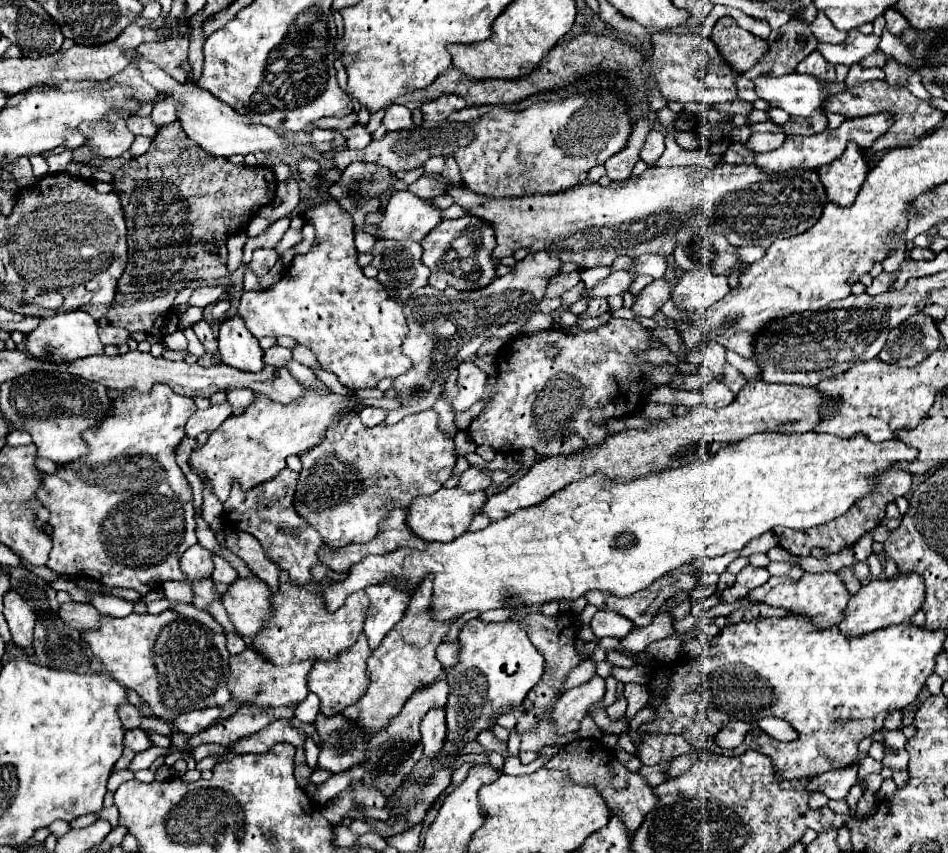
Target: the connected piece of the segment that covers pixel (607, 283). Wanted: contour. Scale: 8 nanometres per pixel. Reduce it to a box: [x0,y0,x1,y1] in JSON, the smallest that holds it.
[581,271,633,299]

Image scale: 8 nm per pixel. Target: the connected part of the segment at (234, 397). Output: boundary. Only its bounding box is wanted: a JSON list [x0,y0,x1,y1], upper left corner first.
[227,389,253,411]

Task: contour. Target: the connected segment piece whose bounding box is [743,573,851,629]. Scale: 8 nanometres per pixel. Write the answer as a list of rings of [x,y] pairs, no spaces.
[[[805,573],[801,581],[793,581],[789,577],[771,577],[765,585],[749,591],[743,599],[753,603],[767,603],[773,607],[783,607],[793,615],[805,615],[813,621],[815,627],[835,627],[843,619],[843,609],[851,595],[845,589],[845,583],[837,577],[837,573]]]

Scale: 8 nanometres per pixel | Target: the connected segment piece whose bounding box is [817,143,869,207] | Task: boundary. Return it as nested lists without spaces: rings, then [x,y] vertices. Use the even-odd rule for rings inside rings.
[[[849,143],[839,159],[819,167],[817,173],[829,201],[841,207],[849,207],[849,203],[853,203],[853,199],[857,197],[865,175],[869,173],[869,165],[859,153],[859,147],[855,143]]]

